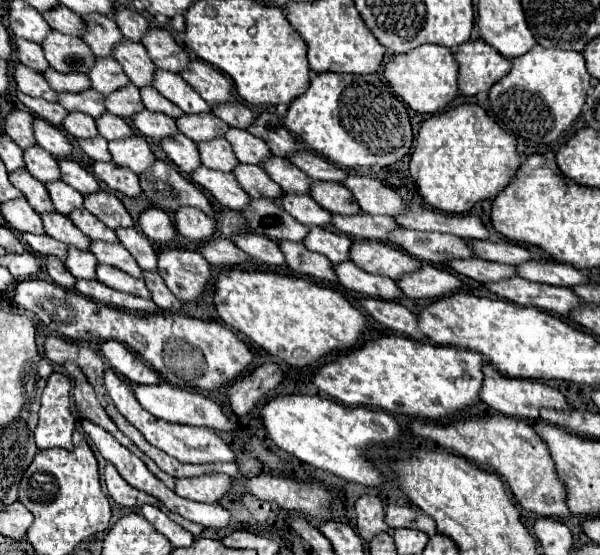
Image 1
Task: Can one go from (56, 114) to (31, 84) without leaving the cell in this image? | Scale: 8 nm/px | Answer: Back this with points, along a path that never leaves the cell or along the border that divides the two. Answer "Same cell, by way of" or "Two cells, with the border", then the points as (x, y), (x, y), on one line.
Two cells, with the border (17, 89), (21, 90), (24, 94), (27, 94), (28, 96), (34, 98), (44, 98), (44, 100), (49, 100), (50, 102), (58, 101)

